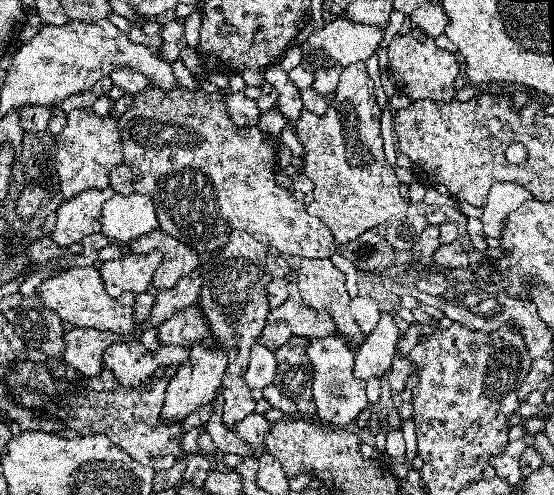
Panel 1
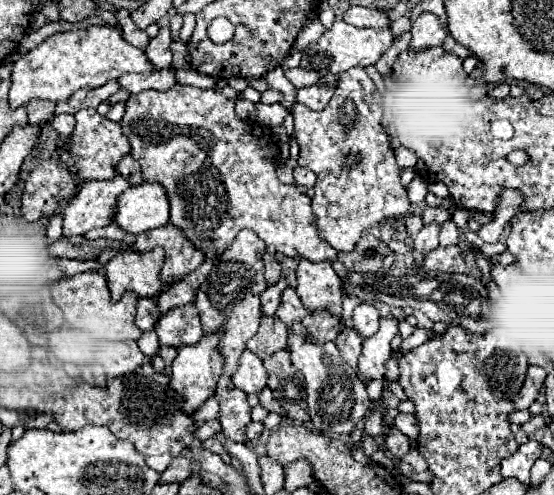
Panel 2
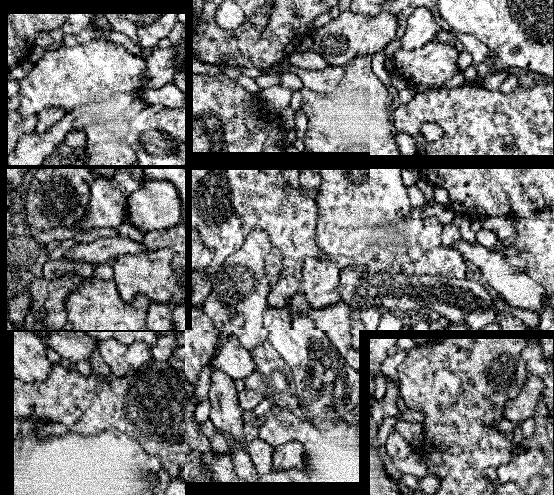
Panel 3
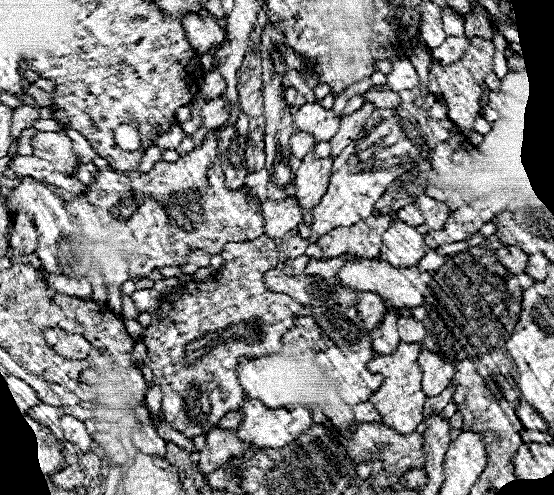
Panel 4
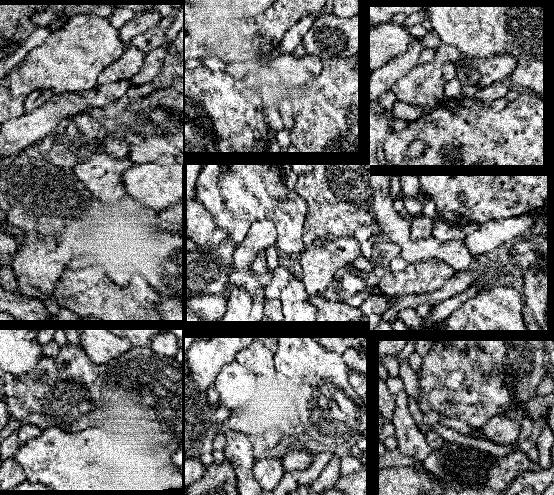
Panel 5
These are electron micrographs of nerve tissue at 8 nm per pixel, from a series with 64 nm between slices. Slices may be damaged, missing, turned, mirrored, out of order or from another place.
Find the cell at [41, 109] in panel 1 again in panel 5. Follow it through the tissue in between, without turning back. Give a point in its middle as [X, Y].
[38, 99]

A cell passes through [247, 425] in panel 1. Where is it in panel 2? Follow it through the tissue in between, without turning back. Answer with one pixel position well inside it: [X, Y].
[253, 432]

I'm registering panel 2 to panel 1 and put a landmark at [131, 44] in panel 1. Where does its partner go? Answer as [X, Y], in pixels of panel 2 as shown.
[129, 47]

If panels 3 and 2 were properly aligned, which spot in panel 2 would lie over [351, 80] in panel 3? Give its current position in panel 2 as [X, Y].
[343, 94]

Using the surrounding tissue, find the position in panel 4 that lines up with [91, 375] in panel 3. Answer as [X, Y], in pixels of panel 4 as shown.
[460, 395]

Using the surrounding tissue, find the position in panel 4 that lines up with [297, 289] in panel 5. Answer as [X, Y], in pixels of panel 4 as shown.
[300, 229]

